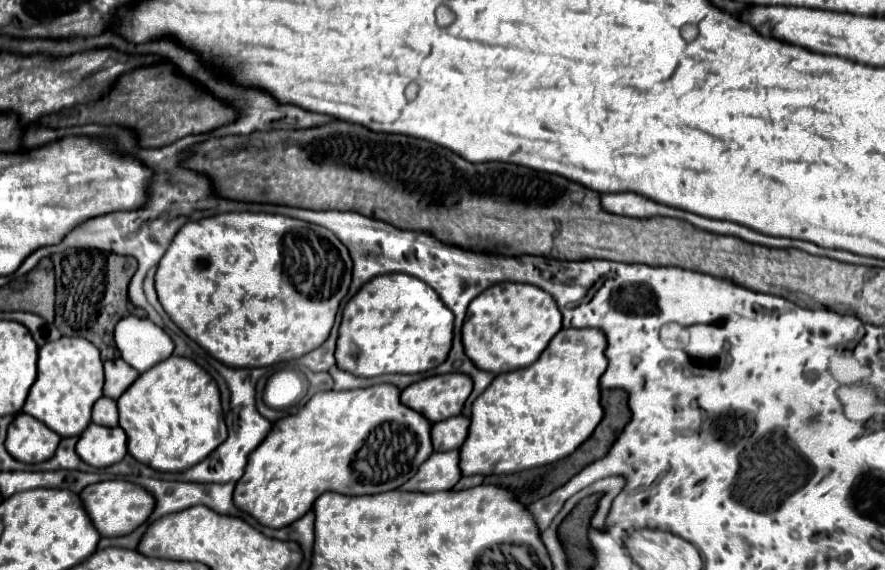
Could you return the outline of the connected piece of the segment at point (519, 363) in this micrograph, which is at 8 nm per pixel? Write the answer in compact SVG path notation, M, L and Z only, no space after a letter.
M499 282L469 304L463 324L463 346L477 368L501 374L531 366L559 330L561 312L545 290L531 284Z

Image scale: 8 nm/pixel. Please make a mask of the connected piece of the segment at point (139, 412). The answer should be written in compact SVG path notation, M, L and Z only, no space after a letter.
M171 356L163 360L161 364L155 364L149 368L149 372L139 374L137 384L117 400L119 408L119 426L127 434L127 448L129 454L163 472L175 472L175 470L185 470L207 458L225 438L227 438L227 426L221 416L221 400L219 400L219 390L217 384L189 358L181 356Z

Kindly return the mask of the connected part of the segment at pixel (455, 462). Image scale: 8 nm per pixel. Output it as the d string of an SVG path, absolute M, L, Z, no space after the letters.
M459 450L433 452L425 464L421 464L417 476L407 480L401 490L409 492L439 492L451 490L461 478Z

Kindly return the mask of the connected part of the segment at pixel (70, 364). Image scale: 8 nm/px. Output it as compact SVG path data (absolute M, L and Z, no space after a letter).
M59 338L55 342L45 344L39 350L37 380L29 390L23 412L31 414L37 420L41 420L43 424L47 424L53 432L57 432L63 438L81 436L81 432L91 422L91 408L101 396L103 396L103 362L99 358L99 350L85 338Z

